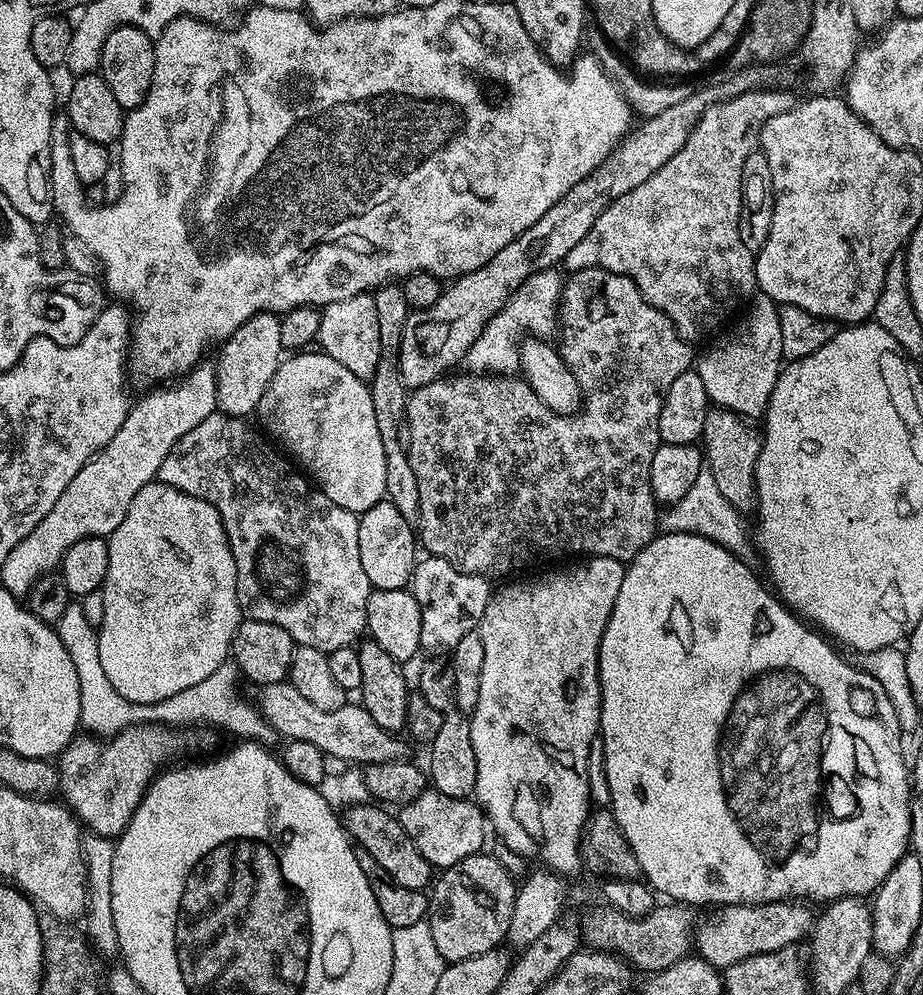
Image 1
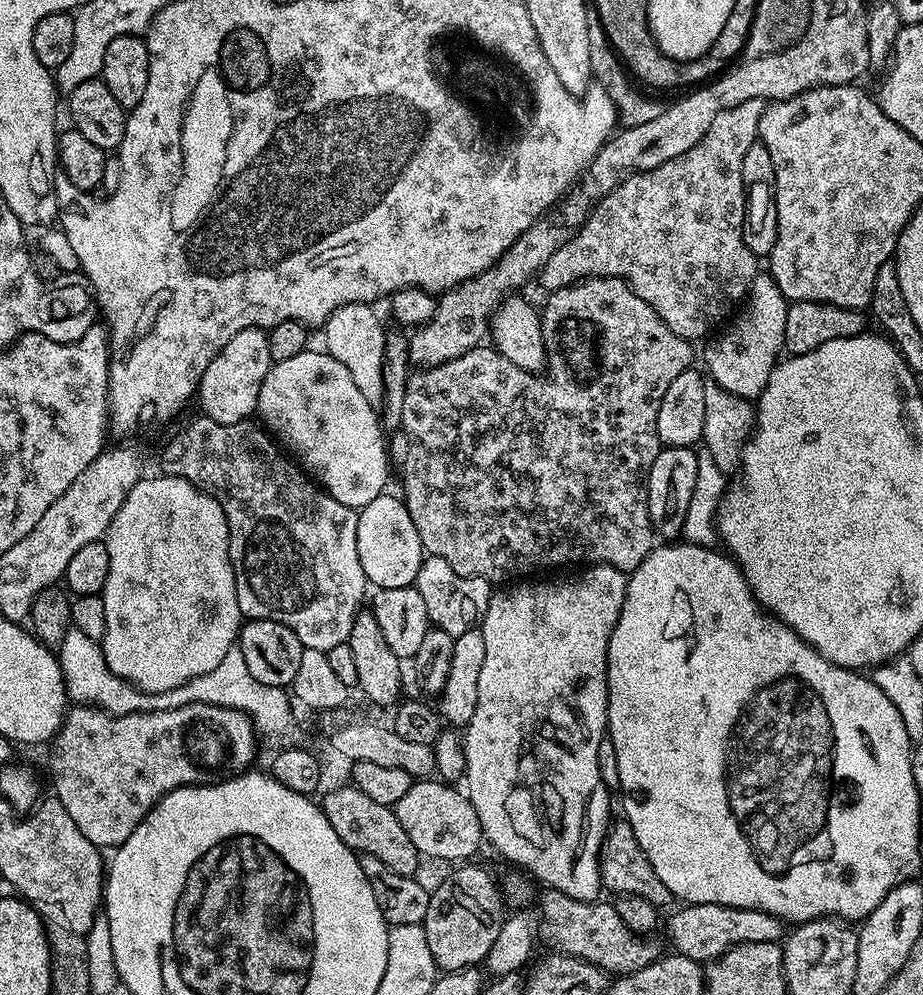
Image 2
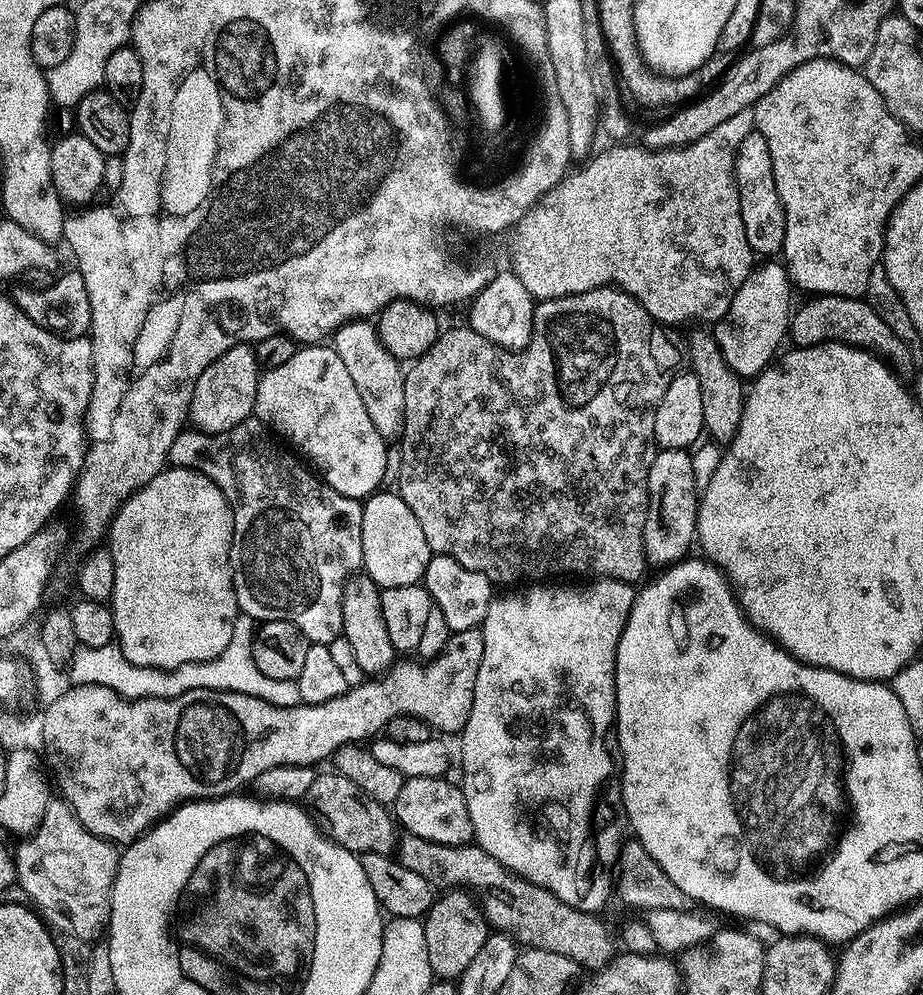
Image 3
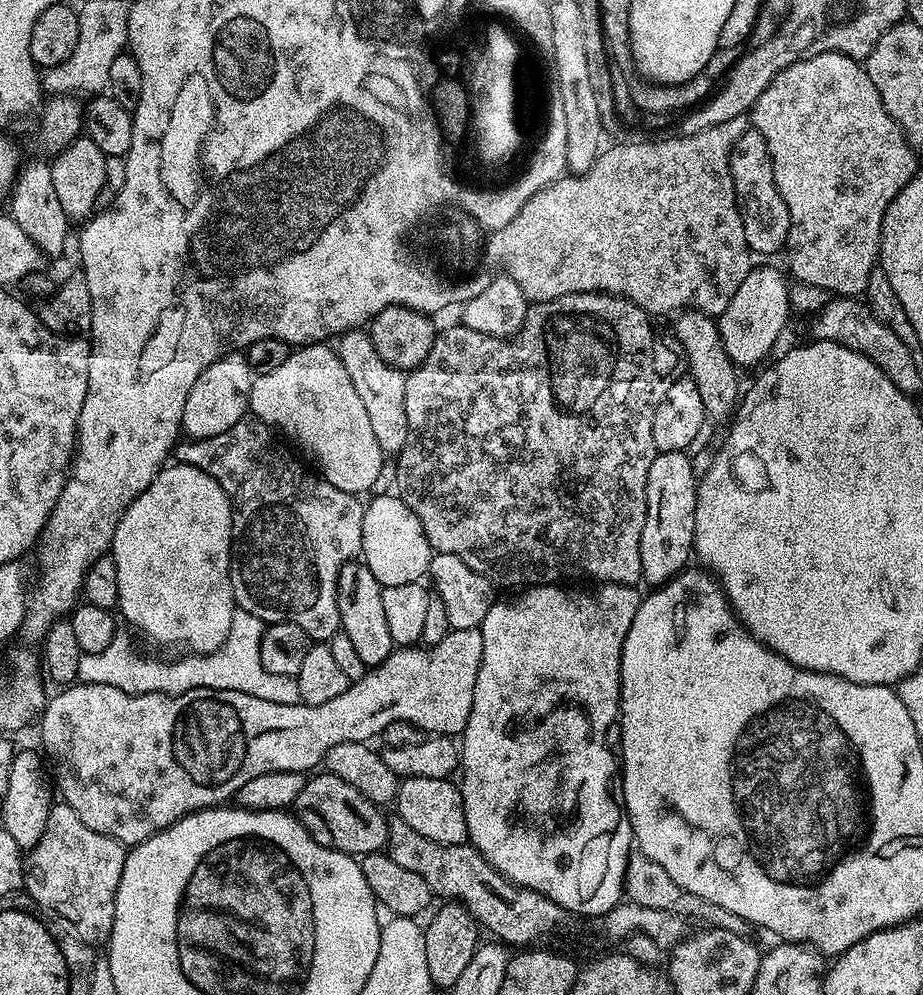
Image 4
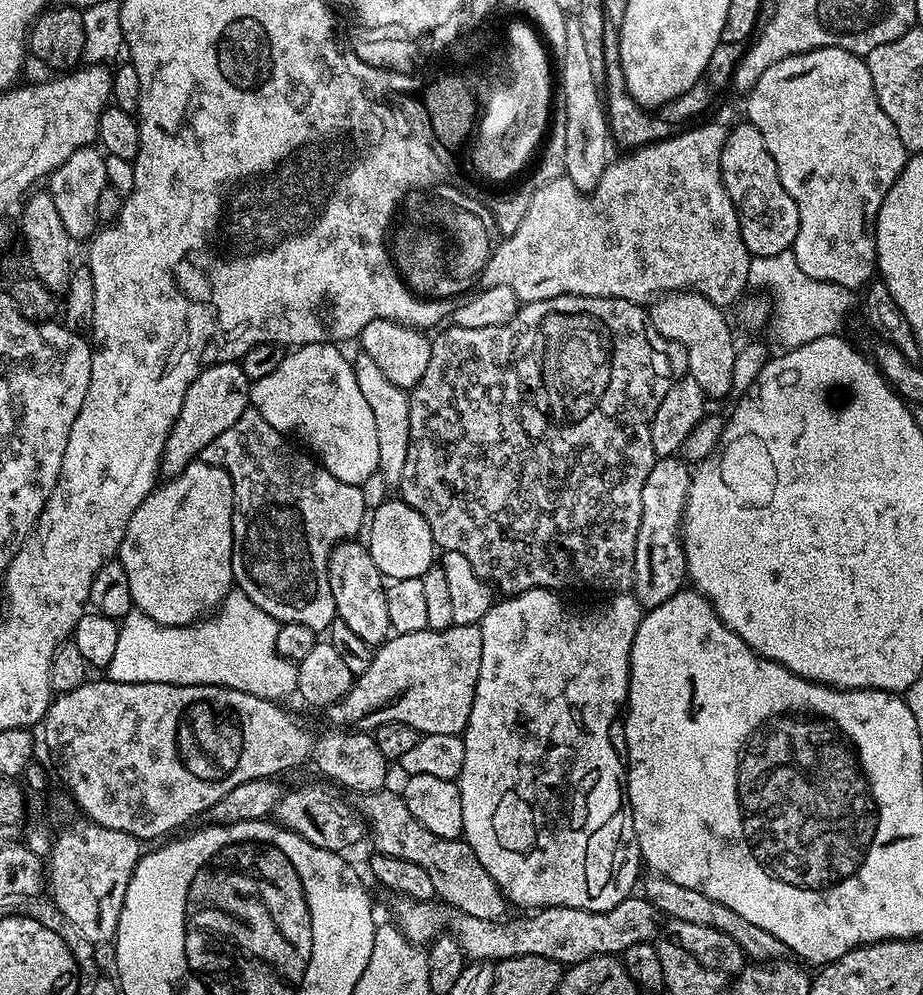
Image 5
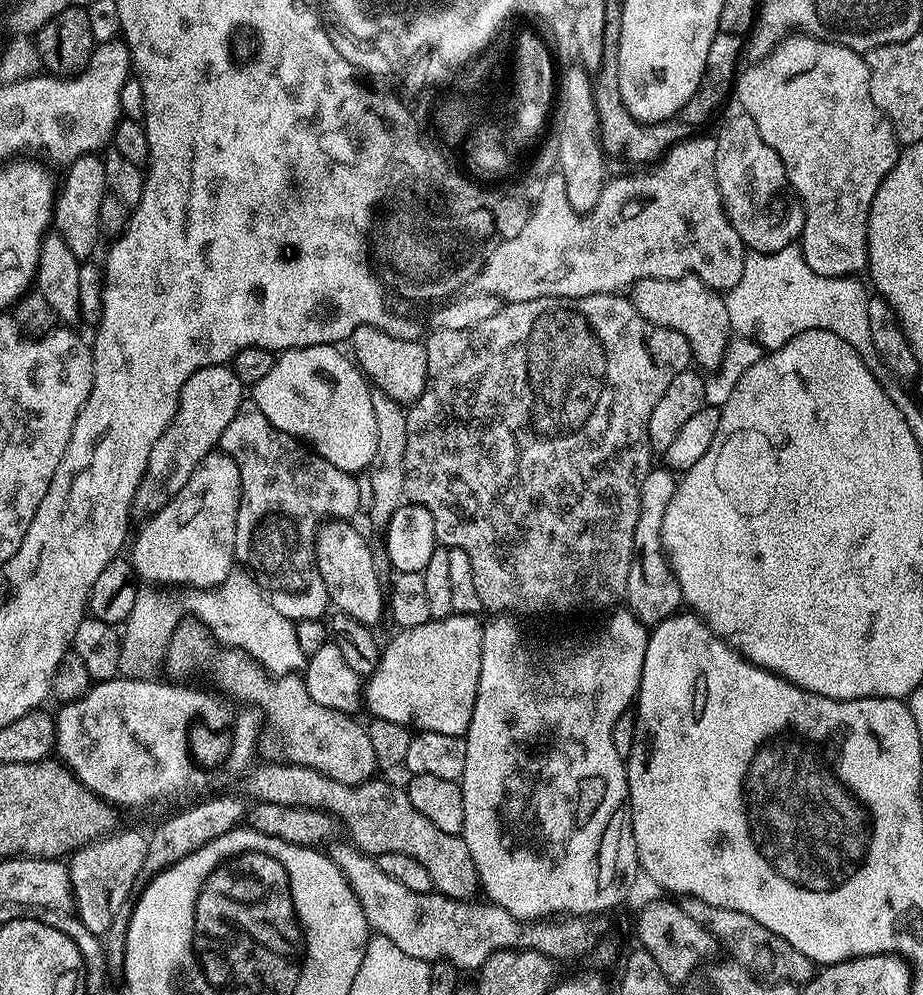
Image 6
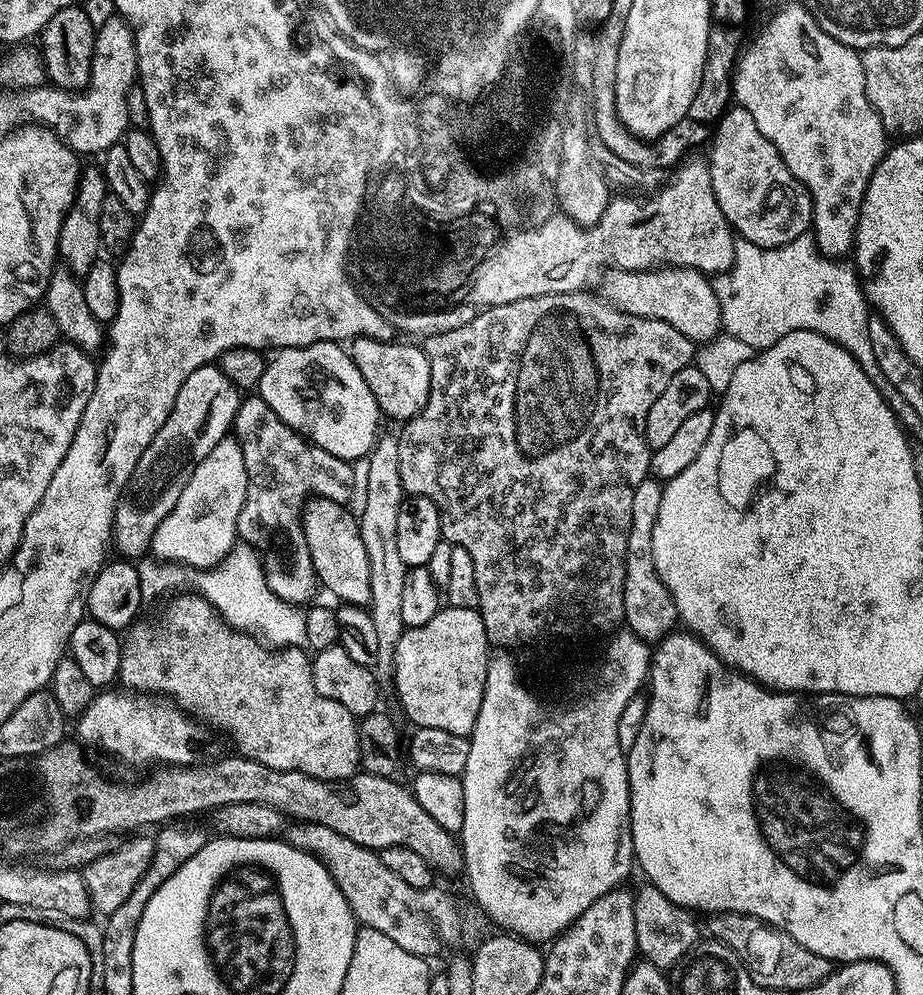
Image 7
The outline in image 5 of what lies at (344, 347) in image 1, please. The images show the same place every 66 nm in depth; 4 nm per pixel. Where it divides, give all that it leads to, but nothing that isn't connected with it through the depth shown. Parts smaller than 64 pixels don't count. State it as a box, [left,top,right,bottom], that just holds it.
[352,354,410,486]

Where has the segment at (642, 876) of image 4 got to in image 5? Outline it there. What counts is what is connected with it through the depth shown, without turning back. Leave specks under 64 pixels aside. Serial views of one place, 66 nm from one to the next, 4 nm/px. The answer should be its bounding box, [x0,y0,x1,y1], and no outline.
[642,875,785,966]

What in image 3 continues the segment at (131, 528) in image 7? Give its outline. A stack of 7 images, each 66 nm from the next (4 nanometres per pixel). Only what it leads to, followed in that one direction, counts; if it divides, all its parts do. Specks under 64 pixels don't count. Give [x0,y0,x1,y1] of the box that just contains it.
[188,343,262,434]

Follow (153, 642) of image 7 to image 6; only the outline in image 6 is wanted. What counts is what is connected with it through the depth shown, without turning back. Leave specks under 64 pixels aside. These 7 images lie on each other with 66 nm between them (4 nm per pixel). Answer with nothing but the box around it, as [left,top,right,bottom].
[166,622,377,784]

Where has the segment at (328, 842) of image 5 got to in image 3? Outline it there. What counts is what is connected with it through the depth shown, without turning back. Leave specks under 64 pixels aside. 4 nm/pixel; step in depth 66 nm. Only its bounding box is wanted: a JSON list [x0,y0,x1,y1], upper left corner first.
[306,770,398,856]

